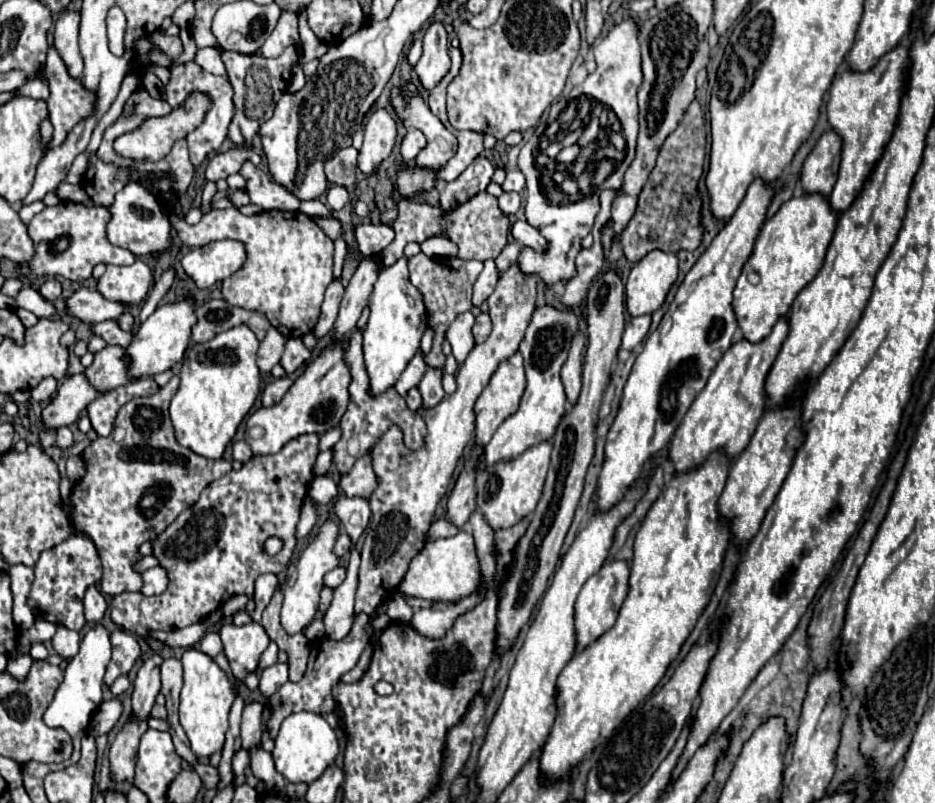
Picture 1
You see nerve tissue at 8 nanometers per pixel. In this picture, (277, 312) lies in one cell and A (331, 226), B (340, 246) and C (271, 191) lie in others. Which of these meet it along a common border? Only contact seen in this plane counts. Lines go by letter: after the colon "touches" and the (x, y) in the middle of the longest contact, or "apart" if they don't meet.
A: touches (322, 229)
B: touches (332, 260)
C: touches (281, 209)

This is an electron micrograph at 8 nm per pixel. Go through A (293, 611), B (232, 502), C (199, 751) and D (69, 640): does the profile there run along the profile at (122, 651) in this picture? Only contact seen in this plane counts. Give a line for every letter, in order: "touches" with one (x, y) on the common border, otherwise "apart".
A: apart
B: touches (129, 632)
C: apart
D: apart

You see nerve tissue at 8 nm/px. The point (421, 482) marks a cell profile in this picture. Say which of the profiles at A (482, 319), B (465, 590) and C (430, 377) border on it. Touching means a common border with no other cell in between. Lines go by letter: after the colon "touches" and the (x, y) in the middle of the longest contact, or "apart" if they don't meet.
A: touches (490, 331)
B: touches (409, 564)
C: touches (434, 405)

